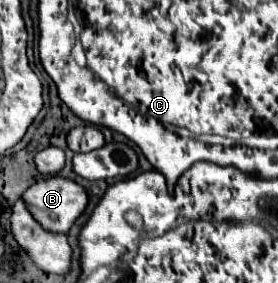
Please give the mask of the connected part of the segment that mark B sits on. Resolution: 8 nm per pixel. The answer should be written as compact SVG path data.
M49 177L31 185L23 201L43 229L67 233L89 205L89 193L73 179Z

